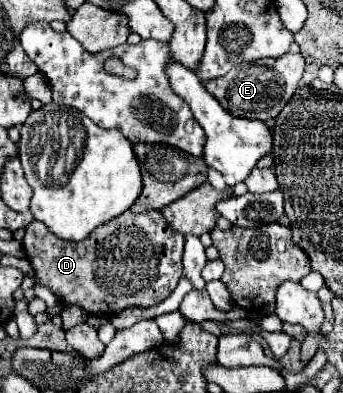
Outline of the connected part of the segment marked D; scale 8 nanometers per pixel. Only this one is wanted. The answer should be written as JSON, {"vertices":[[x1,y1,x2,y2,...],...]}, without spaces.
{"vertices":[[126,211,112,223,96,227,84,243,64,243,44,223,34,221,26,229,22,245,40,283,64,303,78,305,88,313,114,315,126,307,158,305,176,289,182,277,184,239,168,227,160,211,140,215]]}

